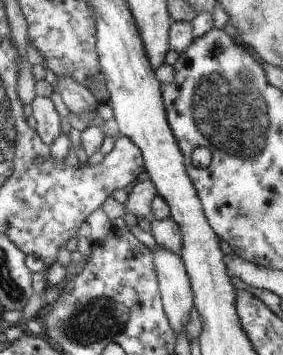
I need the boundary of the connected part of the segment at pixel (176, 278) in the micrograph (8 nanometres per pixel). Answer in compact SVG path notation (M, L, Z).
M161 248L151 252L164 313L170 319L176 334L184 333L194 308L193 292L184 263L180 255Z

